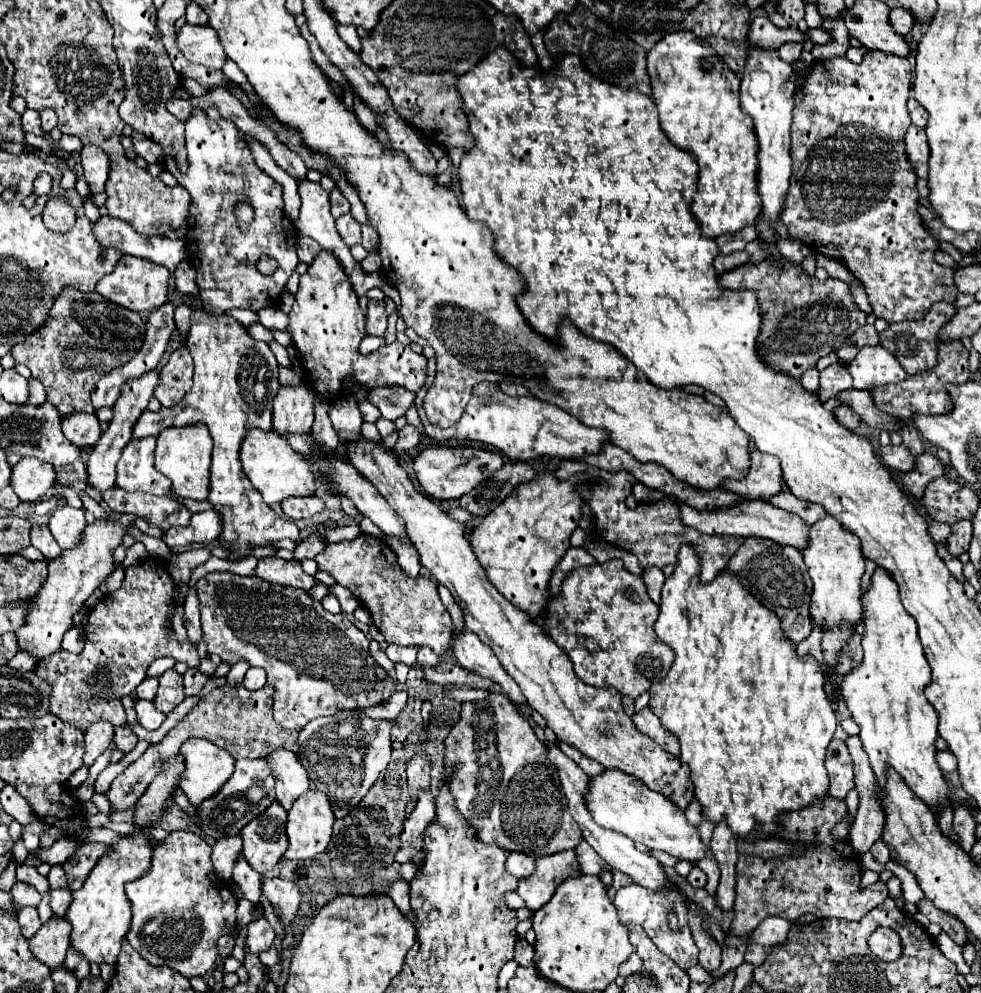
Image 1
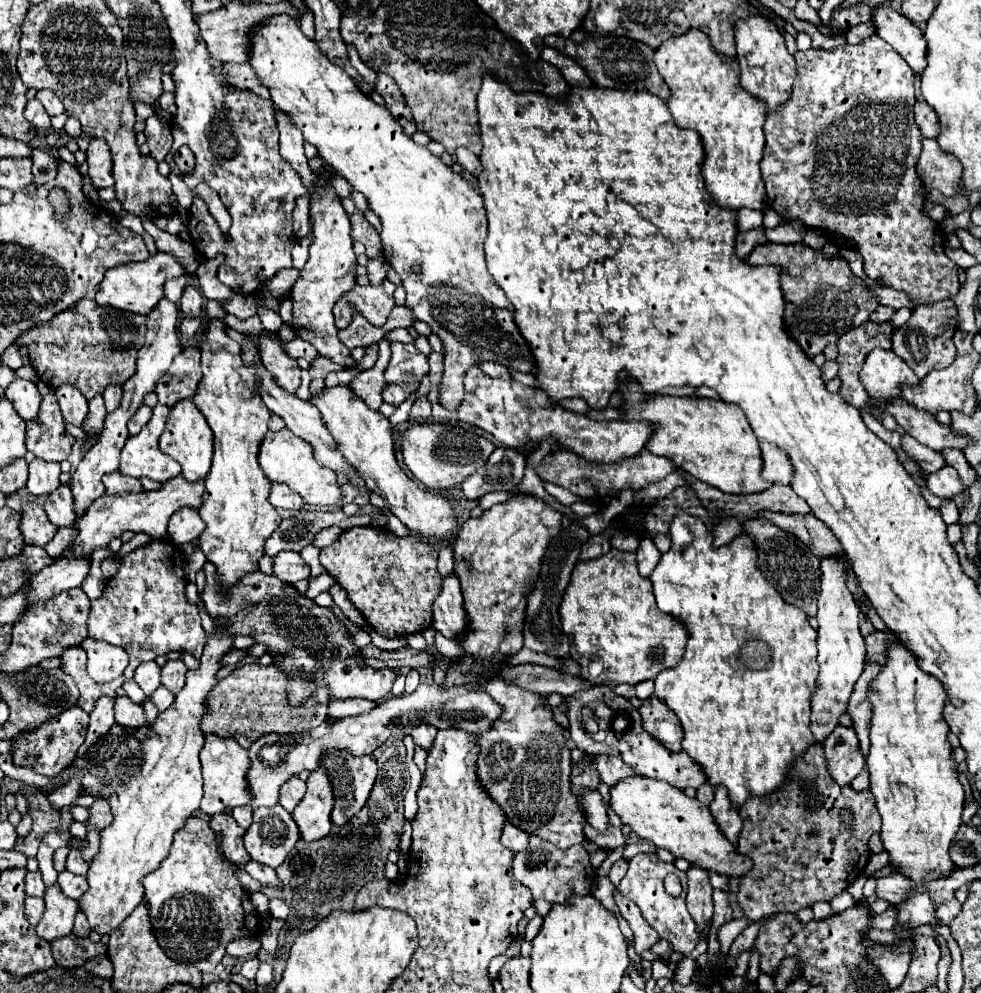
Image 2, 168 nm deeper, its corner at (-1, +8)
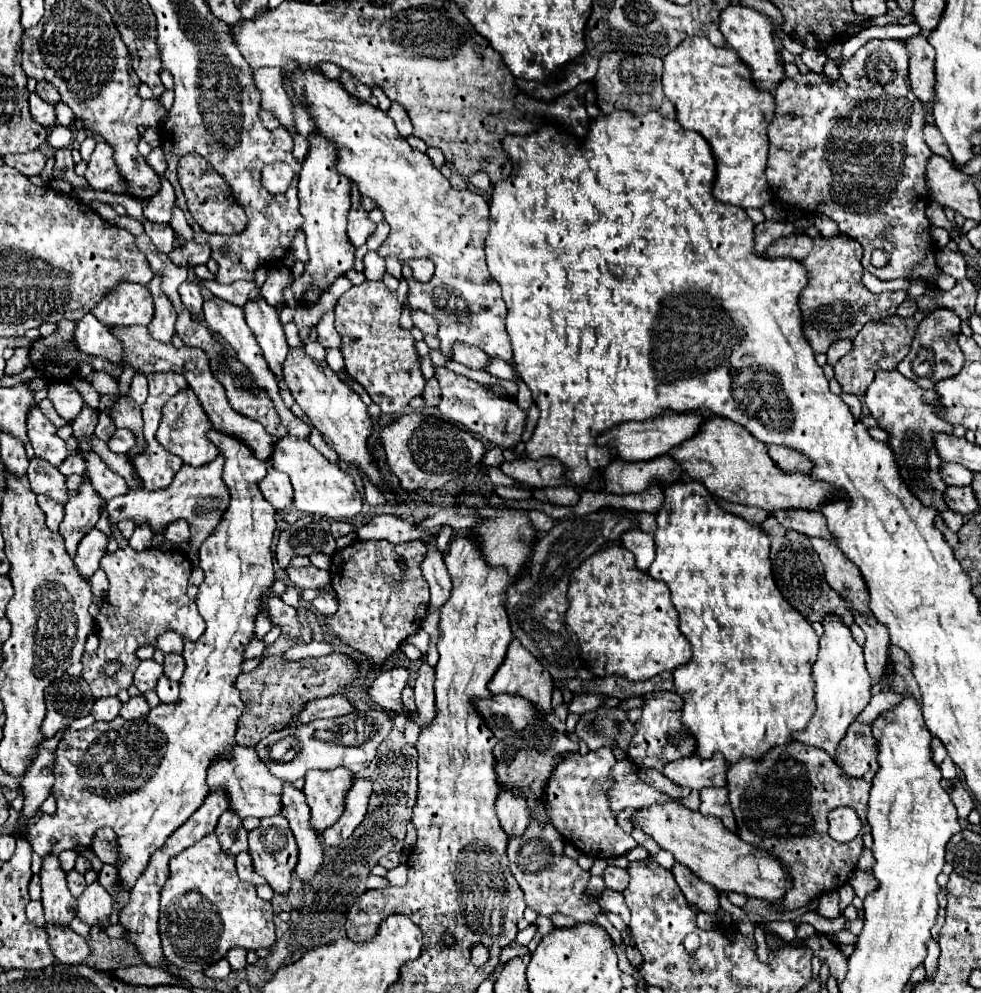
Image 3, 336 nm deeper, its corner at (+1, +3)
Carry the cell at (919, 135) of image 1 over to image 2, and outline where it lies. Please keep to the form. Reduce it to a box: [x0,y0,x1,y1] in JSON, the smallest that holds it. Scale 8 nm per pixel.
[916,138,960,198]

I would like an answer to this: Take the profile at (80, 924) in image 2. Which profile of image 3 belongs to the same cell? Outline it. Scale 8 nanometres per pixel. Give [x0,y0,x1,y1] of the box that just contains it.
[76,883,112,925]

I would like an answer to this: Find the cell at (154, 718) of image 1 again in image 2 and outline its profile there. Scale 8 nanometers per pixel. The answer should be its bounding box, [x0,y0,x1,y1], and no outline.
[150,686,174,712]

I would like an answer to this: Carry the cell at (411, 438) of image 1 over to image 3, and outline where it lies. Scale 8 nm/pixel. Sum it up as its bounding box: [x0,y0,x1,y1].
[422,379,440,407]

